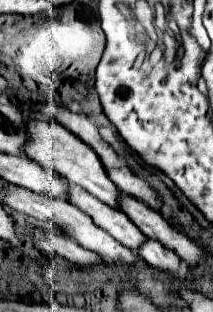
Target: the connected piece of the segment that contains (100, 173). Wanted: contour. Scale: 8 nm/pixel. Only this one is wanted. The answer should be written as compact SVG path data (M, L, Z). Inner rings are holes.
M31 118L31 144L27 148L27 156L31 160L35 160L37 164L41 164L43 168L57 172L65 180L83 186L93 196L97 196L99 200L103 200L105 204L109 204L111 208L119 208L117 206L119 190L109 180L109 176L107 176L107 172L105 172L99 156L87 144L83 144L83 140L79 140L75 134L71 134L67 128L63 128L59 122Z

